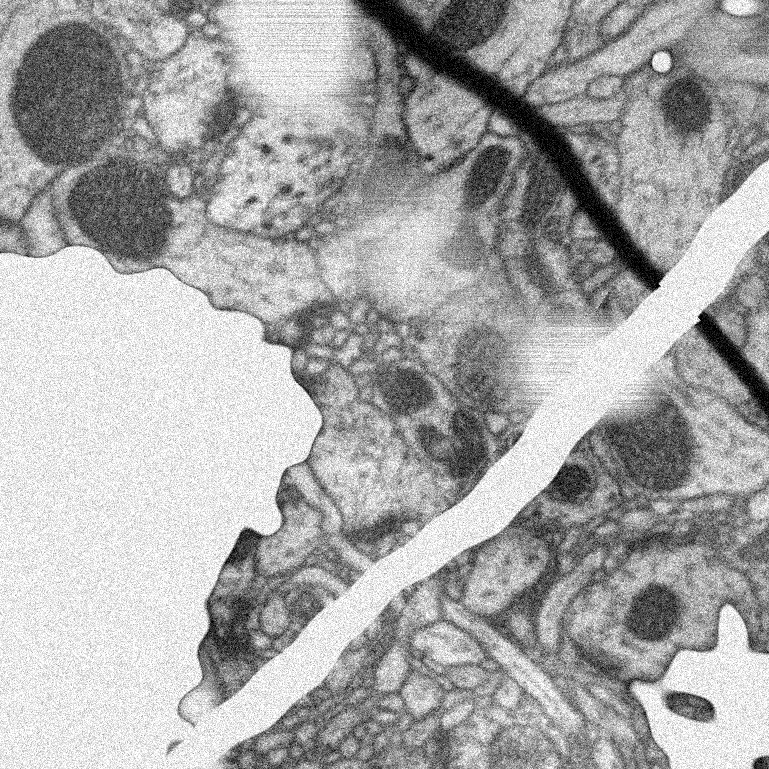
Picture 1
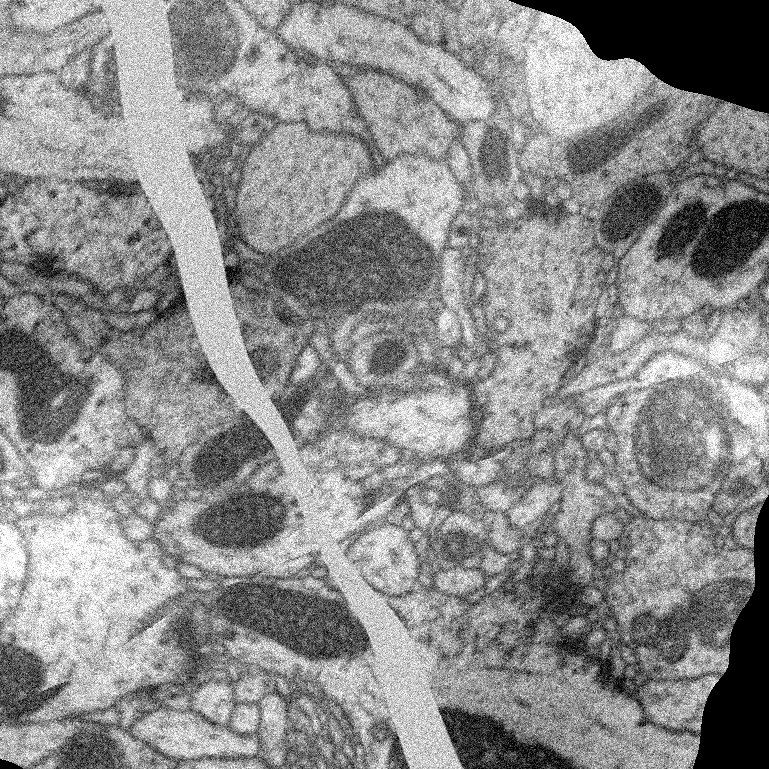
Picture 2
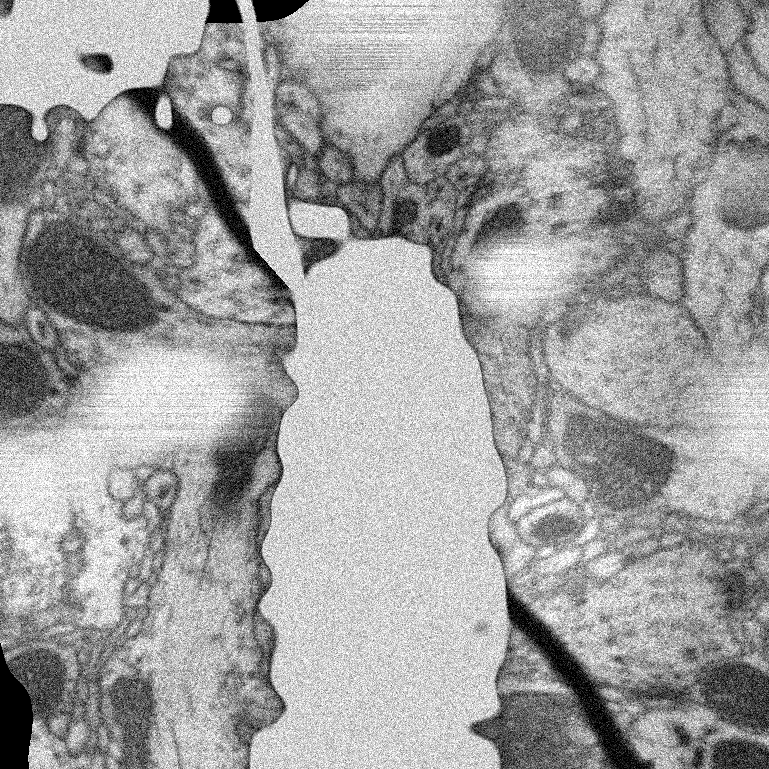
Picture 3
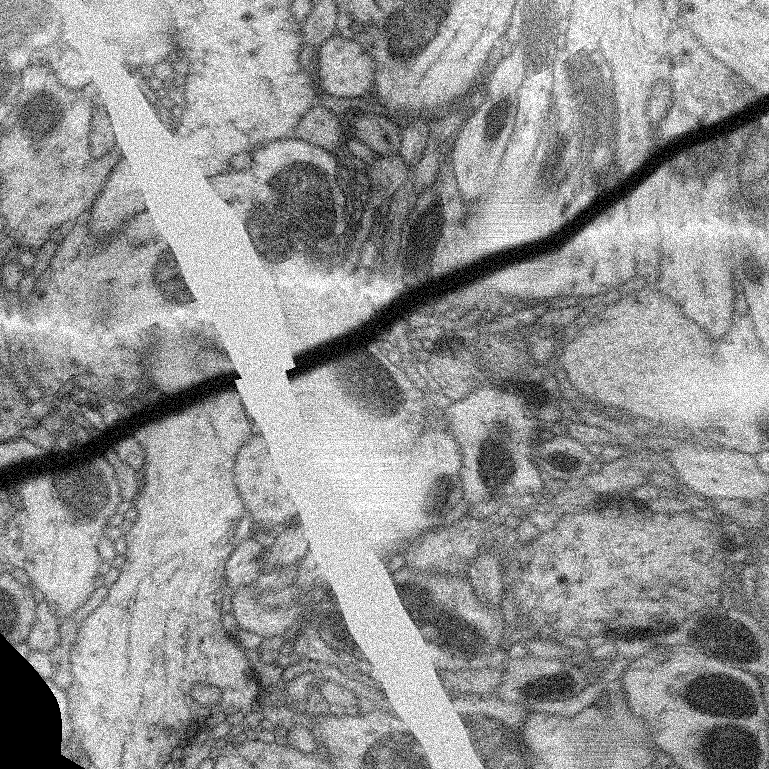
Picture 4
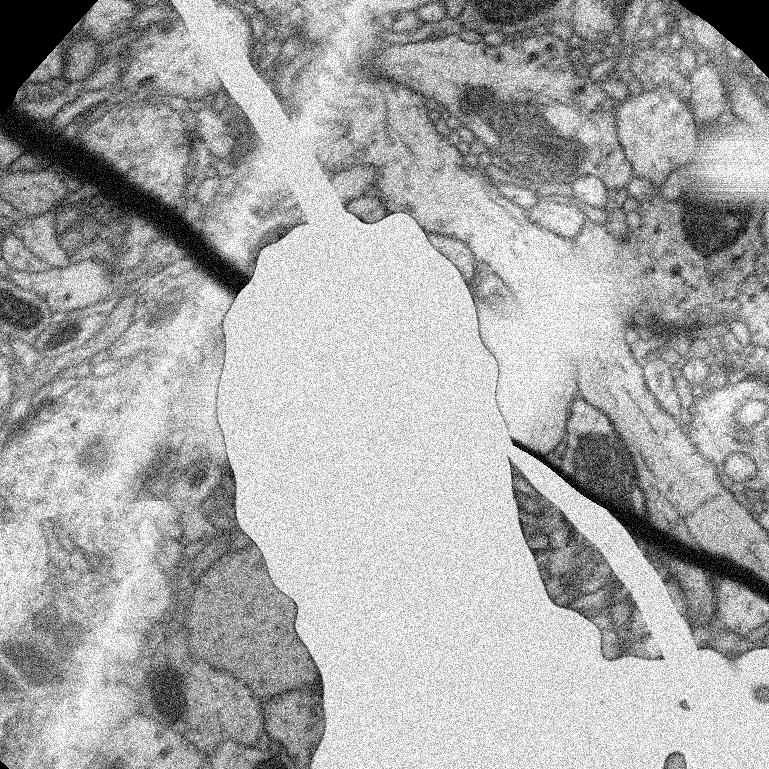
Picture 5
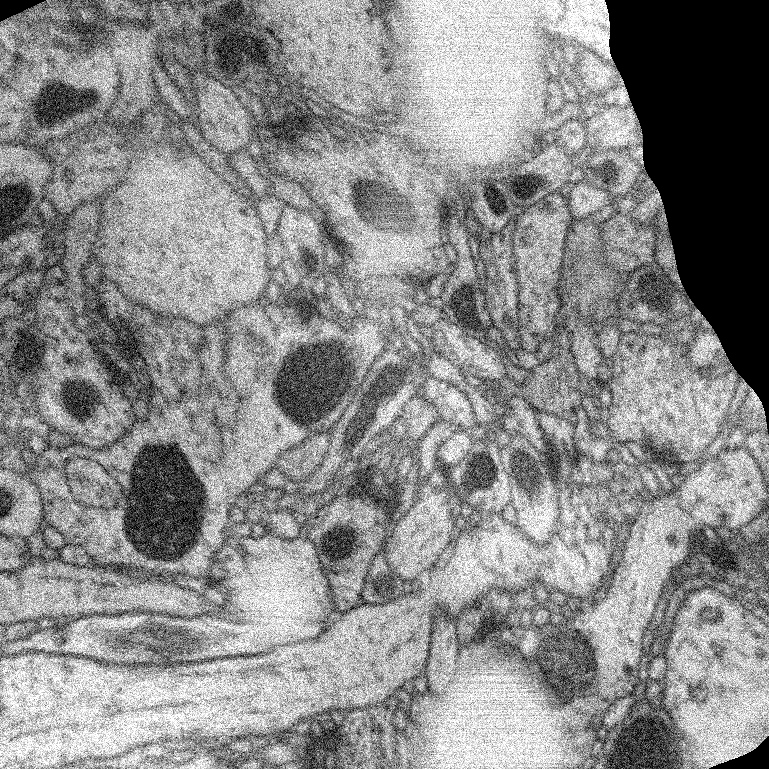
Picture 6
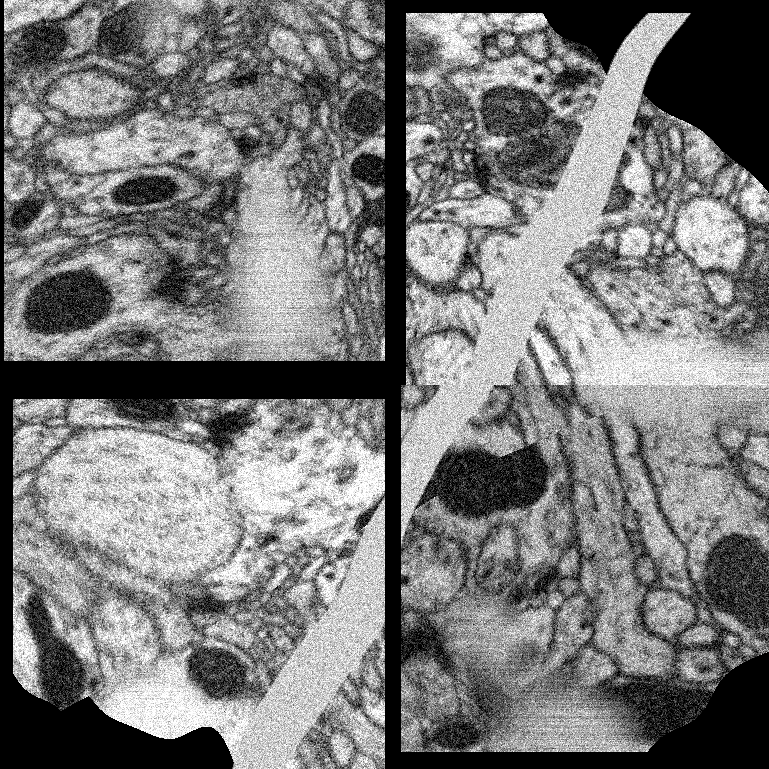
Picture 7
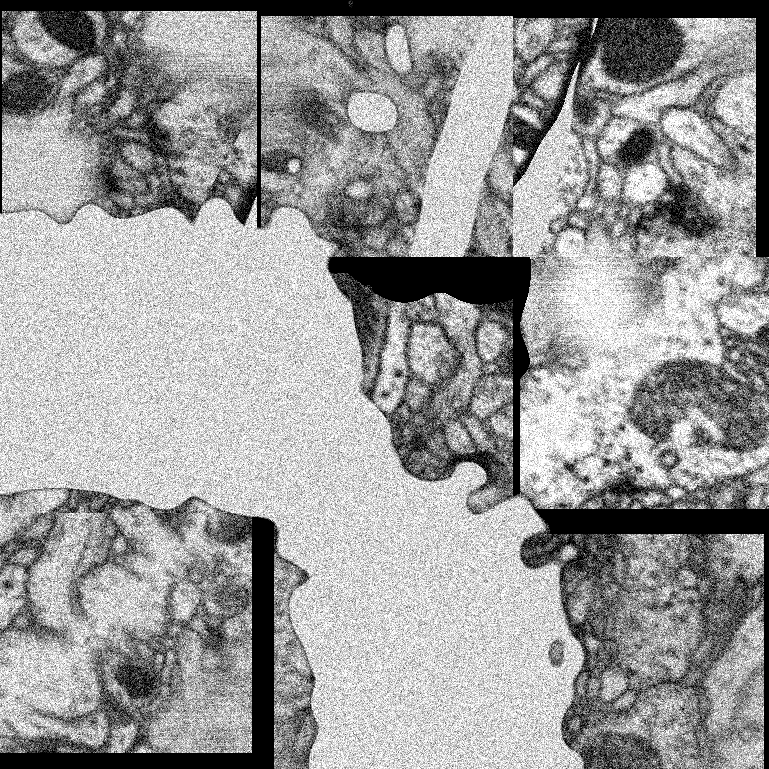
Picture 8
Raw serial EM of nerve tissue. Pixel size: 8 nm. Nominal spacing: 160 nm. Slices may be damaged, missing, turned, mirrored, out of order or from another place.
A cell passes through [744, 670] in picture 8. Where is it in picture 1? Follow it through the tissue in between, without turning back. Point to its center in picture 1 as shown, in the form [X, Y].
[286, 162]

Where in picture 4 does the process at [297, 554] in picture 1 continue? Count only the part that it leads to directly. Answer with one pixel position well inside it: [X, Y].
[278, 491]

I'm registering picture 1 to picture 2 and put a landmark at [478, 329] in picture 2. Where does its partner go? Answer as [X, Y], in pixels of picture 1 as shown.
[617, 550]

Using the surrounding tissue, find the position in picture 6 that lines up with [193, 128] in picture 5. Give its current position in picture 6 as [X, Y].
[668, 462]

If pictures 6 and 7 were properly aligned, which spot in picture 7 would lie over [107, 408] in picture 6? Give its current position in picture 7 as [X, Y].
[424, 559]

